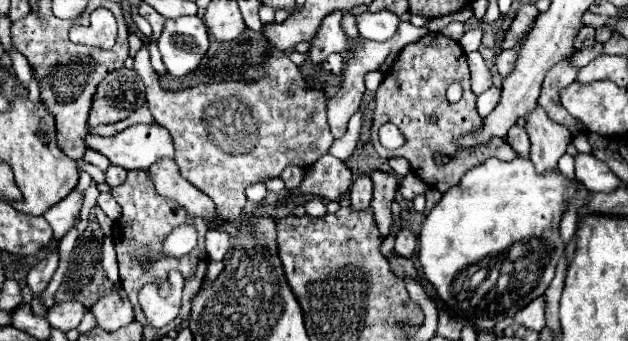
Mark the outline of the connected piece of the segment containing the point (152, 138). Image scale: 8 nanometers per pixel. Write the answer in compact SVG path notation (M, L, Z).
M136 124L116 136L104 138L104 136L96 136L96 134L86 134L86 148L88 150L96 150L100 154L104 154L114 166L122 166L126 170L146 170L150 164L154 164L158 158L174 158L174 148L172 148L172 138L168 136L168 130L158 126L158 124Z

